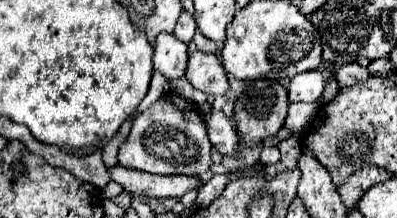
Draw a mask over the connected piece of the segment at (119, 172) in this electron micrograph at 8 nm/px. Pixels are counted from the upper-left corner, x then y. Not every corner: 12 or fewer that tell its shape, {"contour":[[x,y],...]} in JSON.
{"contour":[[122,166],[110,178],[132,196],[178,198],[196,176],[156,176]]}

